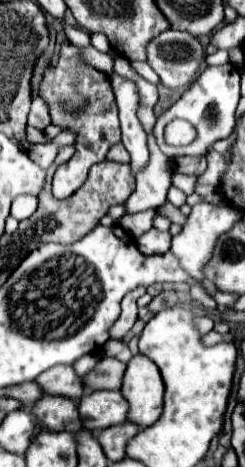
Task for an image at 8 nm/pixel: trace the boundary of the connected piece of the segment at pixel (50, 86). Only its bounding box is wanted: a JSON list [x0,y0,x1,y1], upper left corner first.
[40,44,120,198]

